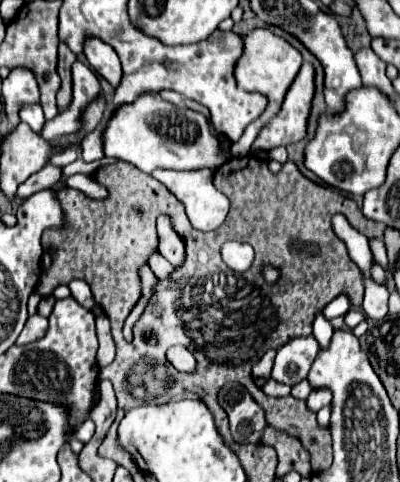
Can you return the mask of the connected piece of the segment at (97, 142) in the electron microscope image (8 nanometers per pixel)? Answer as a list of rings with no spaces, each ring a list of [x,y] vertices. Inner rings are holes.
[[[101,121],[101,125],[97,125],[97,129],[91,131],[91,133],[81,141],[81,149],[83,149],[83,151],[81,151],[81,159],[83,159],[85,163],[103,159],[103,147],[101,147],[103,123],[105,123],[105,121]]]

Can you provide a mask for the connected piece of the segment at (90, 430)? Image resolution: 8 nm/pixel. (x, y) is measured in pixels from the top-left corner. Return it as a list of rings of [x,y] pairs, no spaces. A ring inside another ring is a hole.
[[[88,418],[75,431],[75,437],[82,443],[87,443],[95,433],[95,424]]]

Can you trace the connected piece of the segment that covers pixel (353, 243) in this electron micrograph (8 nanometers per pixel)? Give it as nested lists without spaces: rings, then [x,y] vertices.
[[[335,213],[335,215],[331,217],[331,227],[333,227],[335,235],[345,243],[345,247],[347,247],[347,251],[349,251],[349,257],[351,257],[363,271],[369,271],[373,255],[371,255],[367,237],[365,237],[363,233],[359,233],[355,227],[351,227],[343,213]]]

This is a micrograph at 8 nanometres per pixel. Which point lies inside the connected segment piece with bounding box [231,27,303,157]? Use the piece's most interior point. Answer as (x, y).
(269, 64)

